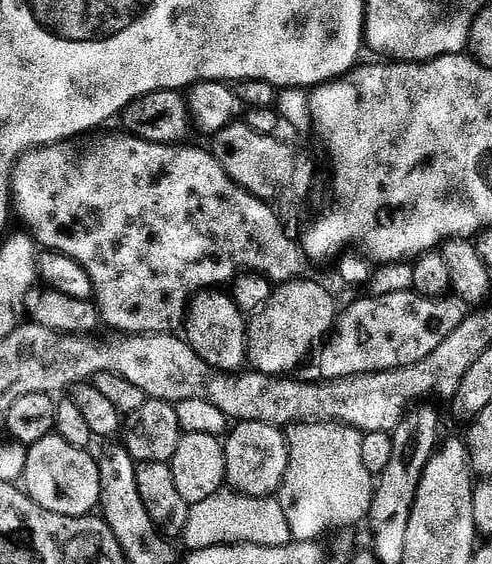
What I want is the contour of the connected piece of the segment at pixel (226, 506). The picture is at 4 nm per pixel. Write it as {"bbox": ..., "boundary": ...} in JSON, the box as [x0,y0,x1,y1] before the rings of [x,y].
{"bbox":[184,489,294,547],"boundary":[[[222,489],[207,497],[207,501],[192,504],[184,535],[199,535],[204,547],[235,543],[279,547],[294,542],[291,525],[287,525],[287,517],[276,497],[256,499],[250,495],[239,495],[232,489]]]}

